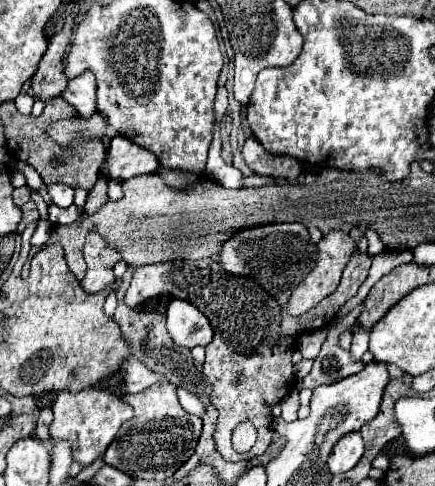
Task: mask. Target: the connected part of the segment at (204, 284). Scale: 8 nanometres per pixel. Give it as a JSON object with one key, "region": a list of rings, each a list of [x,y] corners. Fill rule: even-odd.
{"region":[[[215,258],[171,260],[135,268],[125,294],[125,304],[135,308],[157,294],[171,294],[195,304],[213,326],[215,336],[207,346],[203,374],[213,386],[211,396],[219,410],[219,424],[213,434],[217,452],[229,462],[253,460],[255,456],[263,454],[273,436],[271,406],[281,402],[295,386],[291,356],[297,348],[297,336],[279,340],[279,302],[275,302],[275,298],[271,298],[271,294],[267,294],[255,280],[225,274],[223,266],[219,266]],[[241,422],[253,422],[259,434],[255,448],[251,448],[247,454],[237,454],[231,446],[231,434]]]}

